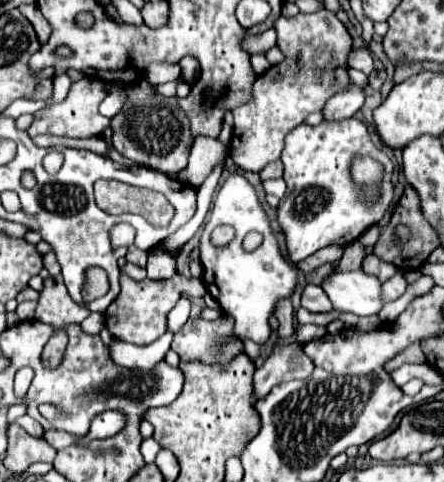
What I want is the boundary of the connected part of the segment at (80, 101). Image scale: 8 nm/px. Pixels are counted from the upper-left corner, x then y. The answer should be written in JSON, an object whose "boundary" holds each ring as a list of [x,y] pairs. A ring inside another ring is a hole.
{"boundary":[[[84,77],[82,81],[74,83],[68,91],[68,97],[60,103],[60,105],[50,105],[42,111],[38,111],[34,115],[34,123],[30,125],[28,133],[34,135],[60,135],[60,137],[94,137],[94,135],[102,135],[104,129],[110,125],[110,119],[106,119],[104,115],[98,113],[98,105],[104,101],[106,97],[106,89],[104,83],[100,79],[90,79]]]}

